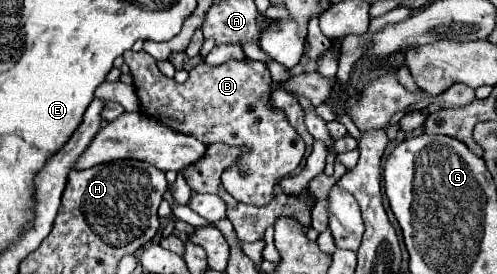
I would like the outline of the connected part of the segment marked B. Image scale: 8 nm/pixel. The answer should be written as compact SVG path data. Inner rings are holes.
M125 51L123 53L125 63L131 67L131 75L133 75L133 85L137 91L137 97L141 101L141 113L149 115L149 117L157 117L163 125L197 137L203 143L227 143L227 145L235 145L241 147L241 157L237 159L237 163L229 169L223 171L221 179L223 179L223 187L225 191L237 199L239 203L247 203L247 205L255 205L255 207L265 207L273 201L273 191L279 179L283 179L285 175L291 175L297 165L301 163L301 157L305 153L305 143L301 141L301 137L269 137L271 133L287 133L289 131L289 123L285 119L285 115L281 111L275 111L269 107L269 91L271 91L271 79L269 79L269 69L265 69L267 65L261 61L227 61L223 65L217 67L209 67L207 63L197 65L185 83L177 83L175 79L165 77L159 69L157 69L157 61L153 61L153 57L149 57L149 53L145 51Z

